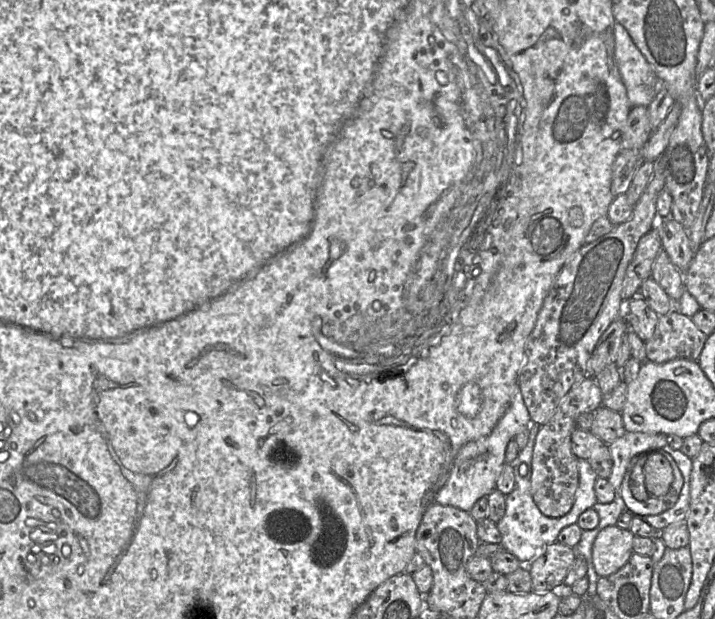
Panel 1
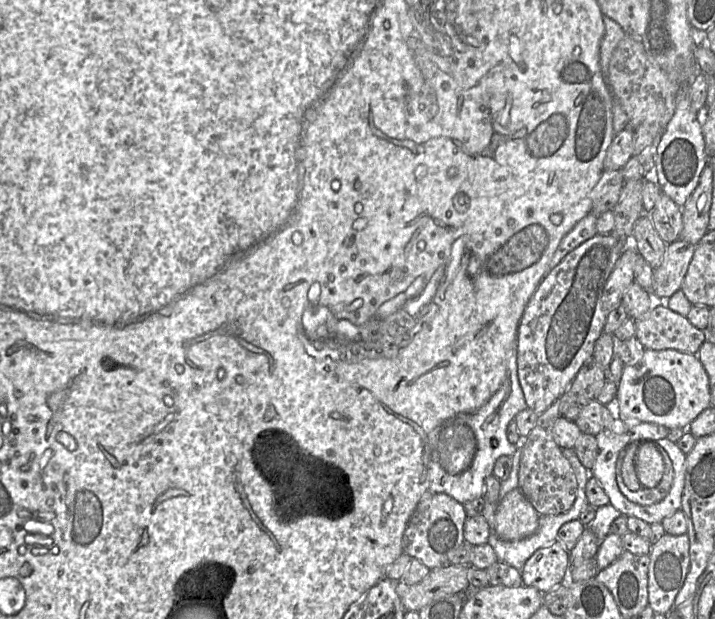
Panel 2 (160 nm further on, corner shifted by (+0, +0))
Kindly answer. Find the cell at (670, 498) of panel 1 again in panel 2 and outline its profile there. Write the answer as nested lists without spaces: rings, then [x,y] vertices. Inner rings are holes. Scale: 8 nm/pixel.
[[[658,444],[656,446],[657,450],[661,453],[664,461],[664,474],[661,482],[655,488],[643,488],[638,491],[630,491],[625,485],[622,478],[622,463],[624,458],[624,453],[619,454],[616,463],[616,482],[619,487],[620,492],[632,503],[649,506],[661,502],[670,492],[673,478],[674,469],[672,461],[666,450],[663,450]]]

